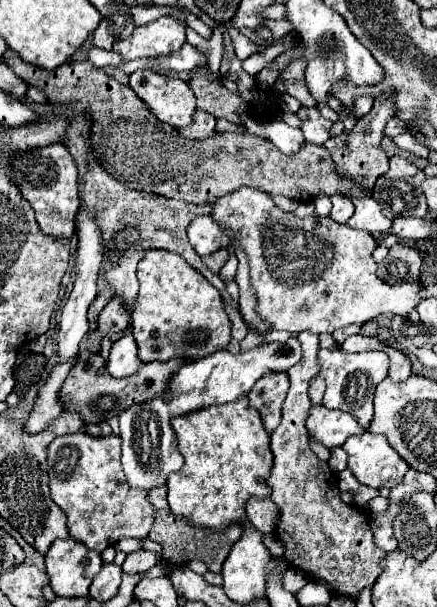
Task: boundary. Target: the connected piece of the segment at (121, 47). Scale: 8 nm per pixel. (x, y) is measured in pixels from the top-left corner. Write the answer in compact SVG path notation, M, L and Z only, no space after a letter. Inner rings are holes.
M162 16L150 24L136 26L134 34L126 40L114 42L114 50L122 60L146 58L146 56L168 56L186 42L186 30L182 22Z

